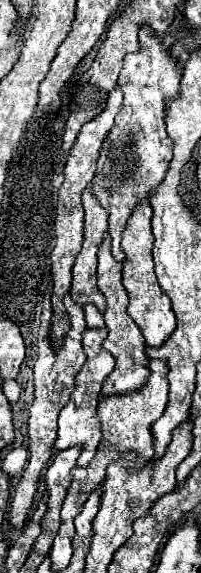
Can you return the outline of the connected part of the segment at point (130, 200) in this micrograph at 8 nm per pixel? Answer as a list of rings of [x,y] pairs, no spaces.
[[[146,24],[140,28],[140,44],[142,48],[136,54],[128,54],[124,58],[124,68],[118,78],[118,84],[124,92],[124,104],[116,116],[116,124],[110,136],[102,144],[98,172],[92,180],[94,196],[110,214],[108,230],[112,236],[112,256],[118,262],[124,262],[120,240],[132,208],[140,198],[150,196],[152,188],[164,180],[172,160],[172,140],[164,128],[164,106],[168,98],[178,96],[182,78],[182,70],[178,68],[176,60],[164,48],[154,30]]]

